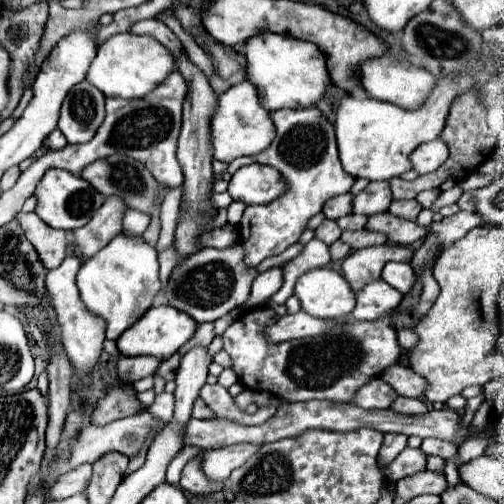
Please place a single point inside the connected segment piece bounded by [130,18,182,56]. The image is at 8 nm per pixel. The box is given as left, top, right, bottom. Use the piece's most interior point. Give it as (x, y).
(154, 27)

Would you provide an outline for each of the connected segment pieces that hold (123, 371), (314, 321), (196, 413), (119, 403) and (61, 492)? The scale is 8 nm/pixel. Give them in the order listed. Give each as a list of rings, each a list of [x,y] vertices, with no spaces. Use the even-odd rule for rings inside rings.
[[[120,356],[118,366],[116,366],[116,374],[124,384],[132,384],[140,378],[152,376],[156,372],[158,364],[160,362],[154,356],[134,356],[134,358]]]
[[[300,310],[298,314],[282,316],[282,318],[278,318],[276,324],[268,326],[266,328],[266,340],[278,344],[278,342],[294,340],[294,338],[306,338],[306,336],[314,336],[314,334],[326,332],[332,324],[336,324],[336,320],[312,318],[310,314]]]
[[[198,398],[194,402],[194,410],[192,410],[192,418],[214,418],[214,412],[206,406],[206,402],[202,398]]]
[[[116,386],[106,392],[106,398],[100,398],[90,422],[96,426],[104,426],[108,422],[138,414],[140,410],[142,410],[142,404],[132,394],[132,390],[128,386]]]
[[[82,464],[76,470],[72,470],[68,474],[62,474],[58,478],[58,482],[48,490],[50,500],[64,500],[64,498],[70,498],[74,494],[84,492],[88,482],[90,482],[90,474],[92,474],[90,464]]]

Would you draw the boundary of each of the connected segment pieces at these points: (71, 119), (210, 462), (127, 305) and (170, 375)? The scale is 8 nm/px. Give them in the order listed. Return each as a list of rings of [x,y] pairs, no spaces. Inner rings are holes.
[[[86,80],[68,92],[60,110],[58,128],[70,144],[80,144],[94,138],[104,120],[104,100],[106,96]]]
[[[234,444],[218,450],[204,450],[202,452],[202,472],[214,482],[226,482],[232,470],[240,468],[246,458],[258,452],[260,446],[252,444]]]
[[[116,236],[94,254],[78,272],[78,288],[84,304],[96,316],[106,322],[106,338],[116,340],[126,328],[130,328],[152,306],[158,290],[158,258],[156,250],[140,236]]]
[[[174,354],[174,356],[170,356],[168,360],[164,360],[164,362],[160,364],[158,374],[162,374],[164,380],[174,380],[178,366],[180,366],[180,354]]]

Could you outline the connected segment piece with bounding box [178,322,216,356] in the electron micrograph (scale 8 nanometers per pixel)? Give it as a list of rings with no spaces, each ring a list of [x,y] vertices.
[[[206,322],[206,324],[200,324],[198,326],[198,330],[196,330],[196,334],[194,334],[194,338],[190,340],[190,342],[186,342],[178,352],[184,356],[188,350],[192,350],[194,346],[204,346],[204,348],[208,348],[210,346],[210,342],[214,340],[214,324],[212,322]]]

